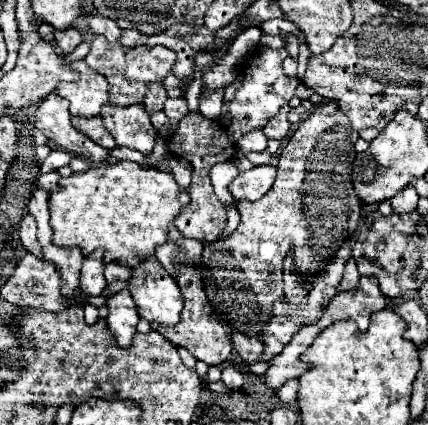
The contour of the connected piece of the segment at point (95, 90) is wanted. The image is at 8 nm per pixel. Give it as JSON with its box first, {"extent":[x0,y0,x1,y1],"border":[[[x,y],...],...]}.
{"extent":[56,60,108,118],"border":[[[84,60],[72,62],[70,70],[78,72],[80,78],[70,84],[58,84],[56,94],[70,102],[70,114],[82,118],[94,118],[100,108],[108,102],[108,82],[102,74],[92,72]]]}

